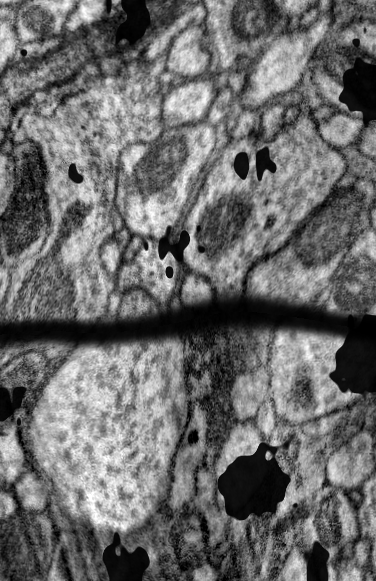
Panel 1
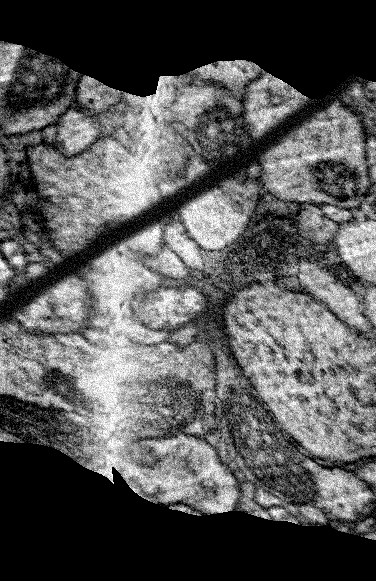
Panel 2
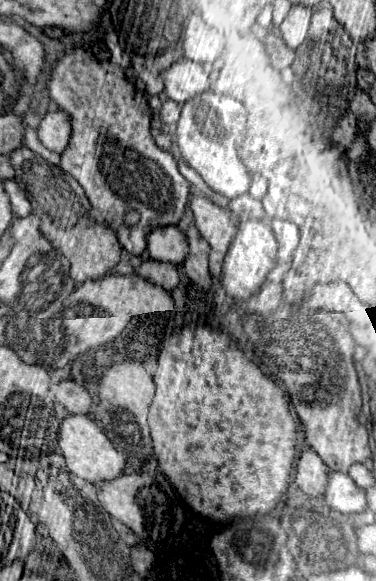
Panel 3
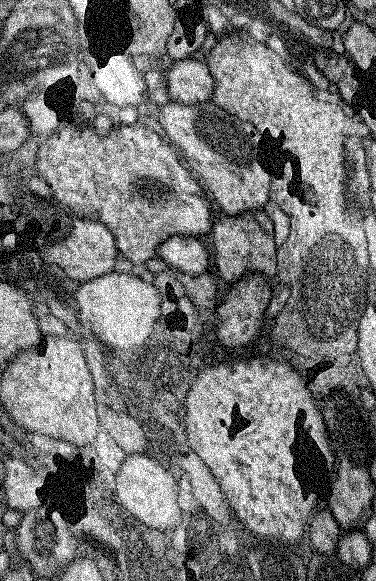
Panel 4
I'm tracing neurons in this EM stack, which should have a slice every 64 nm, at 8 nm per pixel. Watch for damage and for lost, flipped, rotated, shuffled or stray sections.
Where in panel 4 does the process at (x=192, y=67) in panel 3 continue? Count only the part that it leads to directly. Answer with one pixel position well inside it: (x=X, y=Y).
(x=187, y=81)

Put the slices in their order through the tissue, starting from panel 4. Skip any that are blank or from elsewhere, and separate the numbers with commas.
4, 1, 2, 3

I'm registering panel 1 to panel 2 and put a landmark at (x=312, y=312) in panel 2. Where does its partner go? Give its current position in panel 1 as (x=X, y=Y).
(x=175, y=410)

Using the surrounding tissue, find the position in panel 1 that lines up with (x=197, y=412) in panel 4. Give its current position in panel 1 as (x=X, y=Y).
(x=175, y=373)

